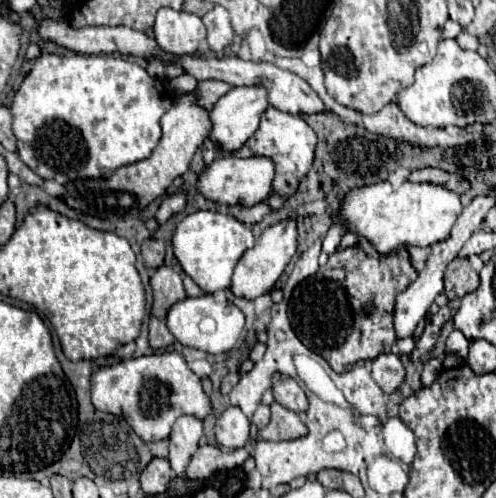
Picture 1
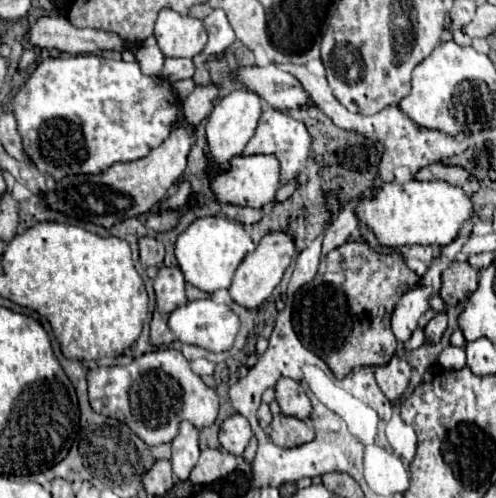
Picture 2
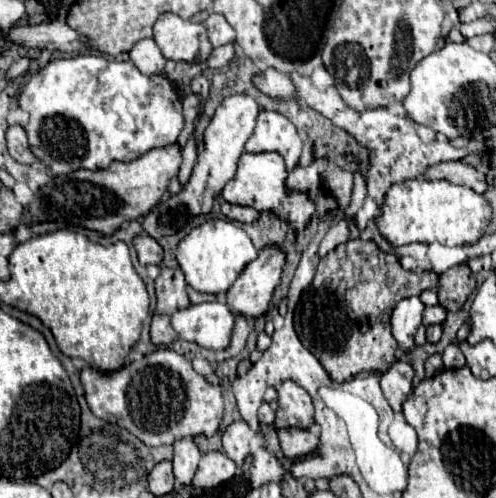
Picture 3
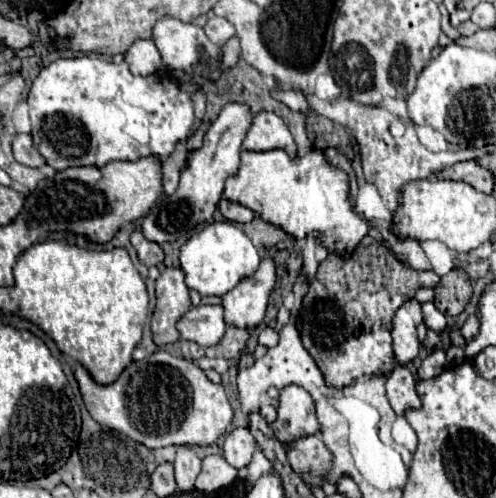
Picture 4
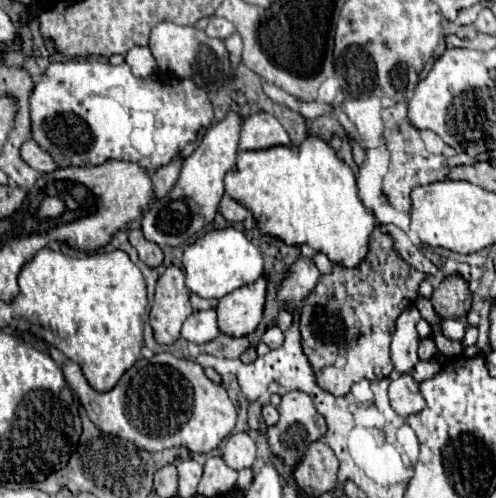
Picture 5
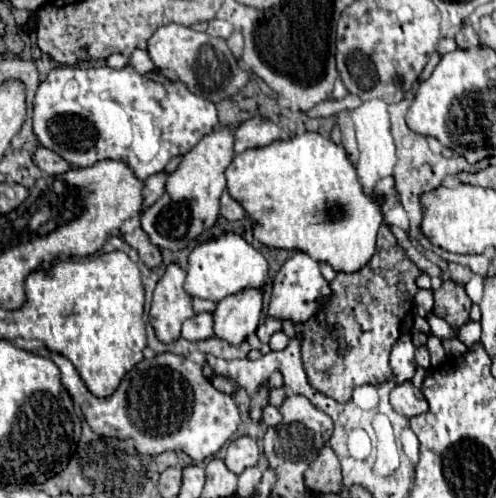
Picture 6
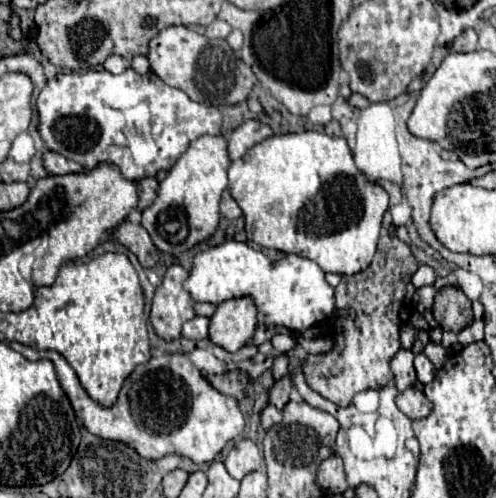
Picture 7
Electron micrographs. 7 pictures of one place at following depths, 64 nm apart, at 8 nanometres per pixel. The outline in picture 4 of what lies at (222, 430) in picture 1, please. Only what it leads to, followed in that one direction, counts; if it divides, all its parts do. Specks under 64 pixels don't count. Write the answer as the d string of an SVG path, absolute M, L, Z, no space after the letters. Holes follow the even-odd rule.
M234 428L224 440L224 458L234 468L248 466L254 452L254 436L248 428Z

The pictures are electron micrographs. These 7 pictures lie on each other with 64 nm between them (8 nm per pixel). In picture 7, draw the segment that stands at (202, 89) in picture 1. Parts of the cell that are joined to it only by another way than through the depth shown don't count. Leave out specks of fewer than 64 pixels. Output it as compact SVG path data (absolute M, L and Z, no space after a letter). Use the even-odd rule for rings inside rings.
M156 178L138 180L138 198L140 198L138 210L140 210L140 212L146 210L146 208L154 202L156 194L158 194L158 180L156 180Z

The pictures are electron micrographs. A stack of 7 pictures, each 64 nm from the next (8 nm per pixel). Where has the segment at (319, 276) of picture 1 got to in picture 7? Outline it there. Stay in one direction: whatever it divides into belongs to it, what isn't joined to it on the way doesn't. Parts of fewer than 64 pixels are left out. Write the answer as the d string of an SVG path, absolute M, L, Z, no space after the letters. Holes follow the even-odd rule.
M382 226L372 264L358 274L342 276L340 284L334 288L336 306L324 328L324 336L332 340L332 350L304 358L302 370L312 390L338 406L348 406L354 394L366 388L382 388L392 380L390 360L400 350L400 326L406 316L412 314L412 296L416 290L412 274L416 270L418 262L410 246L390 236L388 226Z

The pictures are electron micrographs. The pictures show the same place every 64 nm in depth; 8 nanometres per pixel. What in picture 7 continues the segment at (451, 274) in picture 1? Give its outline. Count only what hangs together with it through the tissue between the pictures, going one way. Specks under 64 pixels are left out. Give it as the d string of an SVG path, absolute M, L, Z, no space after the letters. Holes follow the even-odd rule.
M444 286L434 298L432 314L442 330L458 334L462 328L472 324L472 302L460 288Z

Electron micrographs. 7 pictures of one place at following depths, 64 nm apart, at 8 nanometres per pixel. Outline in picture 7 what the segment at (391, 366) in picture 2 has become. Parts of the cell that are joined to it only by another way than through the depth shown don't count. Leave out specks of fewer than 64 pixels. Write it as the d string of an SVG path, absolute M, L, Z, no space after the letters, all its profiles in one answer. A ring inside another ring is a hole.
M406 388L404 392L398 392L396 394L396 406L400 412L404 412L412 420L424 418L432 410L432 402L416 388Z

